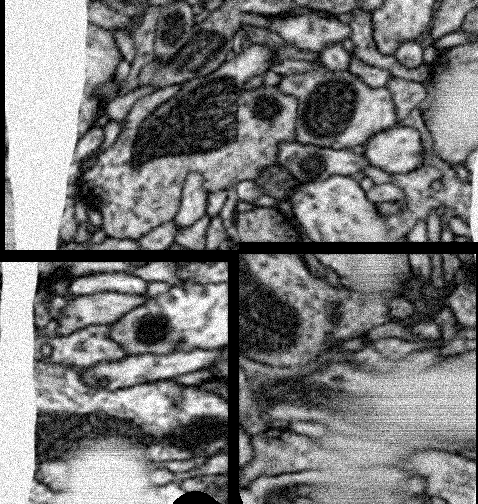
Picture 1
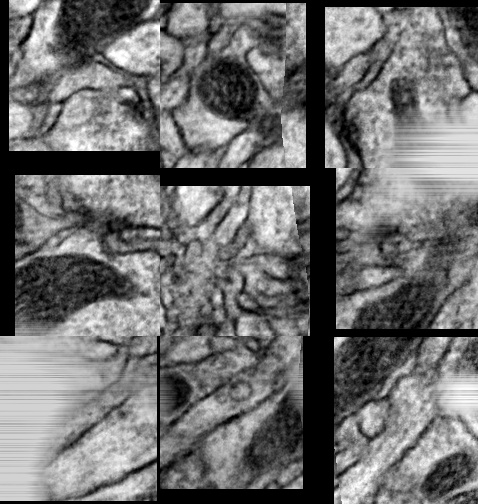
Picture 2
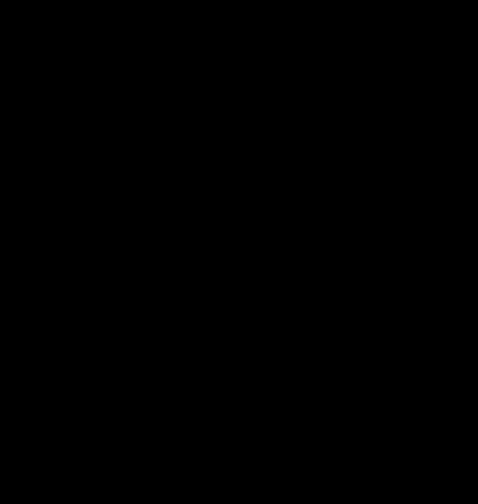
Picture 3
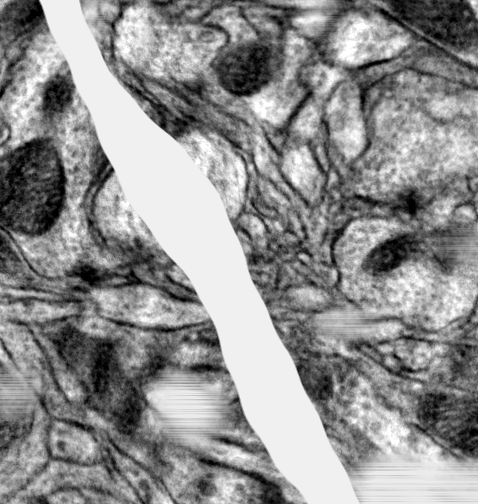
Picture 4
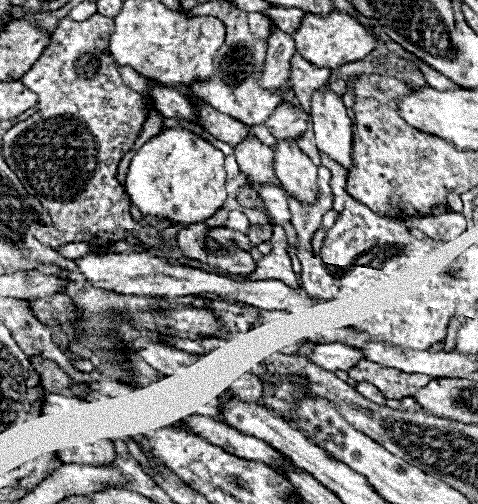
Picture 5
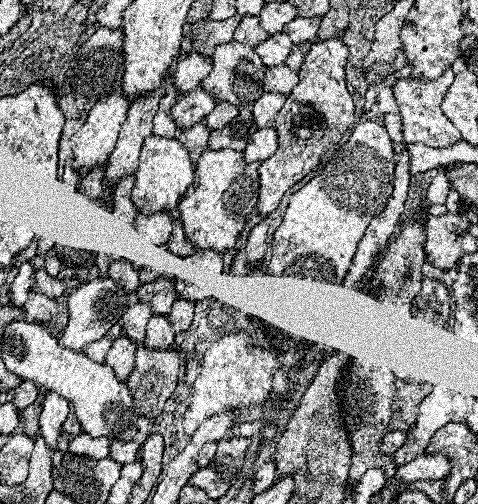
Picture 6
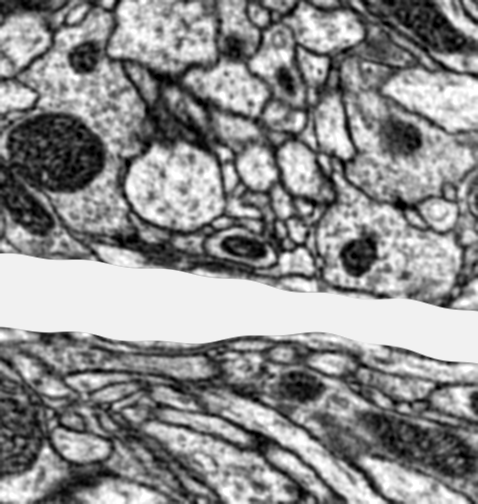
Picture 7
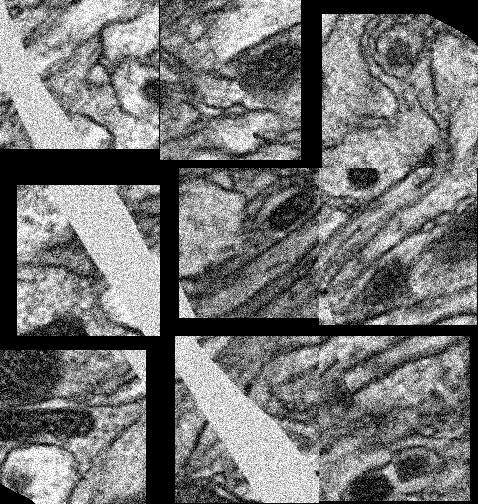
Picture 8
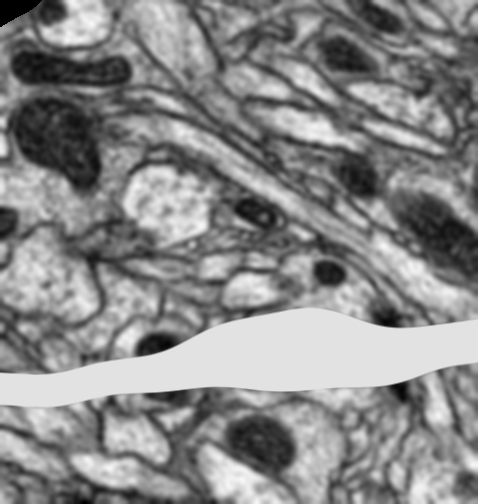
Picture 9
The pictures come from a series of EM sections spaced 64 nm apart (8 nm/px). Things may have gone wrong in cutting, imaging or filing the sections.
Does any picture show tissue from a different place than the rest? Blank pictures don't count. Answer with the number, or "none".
6

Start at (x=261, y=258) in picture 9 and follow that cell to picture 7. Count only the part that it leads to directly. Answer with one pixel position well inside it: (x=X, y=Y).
(x=280, y=202)

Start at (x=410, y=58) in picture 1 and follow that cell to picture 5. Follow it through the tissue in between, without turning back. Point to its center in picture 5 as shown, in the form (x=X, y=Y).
(x=329, y=116)

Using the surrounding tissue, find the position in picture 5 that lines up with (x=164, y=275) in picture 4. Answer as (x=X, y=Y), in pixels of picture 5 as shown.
(x=171, y=239)

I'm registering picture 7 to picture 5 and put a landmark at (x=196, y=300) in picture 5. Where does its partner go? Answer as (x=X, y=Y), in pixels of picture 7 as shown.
(x=211, y=350)

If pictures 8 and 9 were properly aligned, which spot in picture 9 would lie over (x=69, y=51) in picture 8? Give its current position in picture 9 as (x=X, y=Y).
(x=69, y=427)

